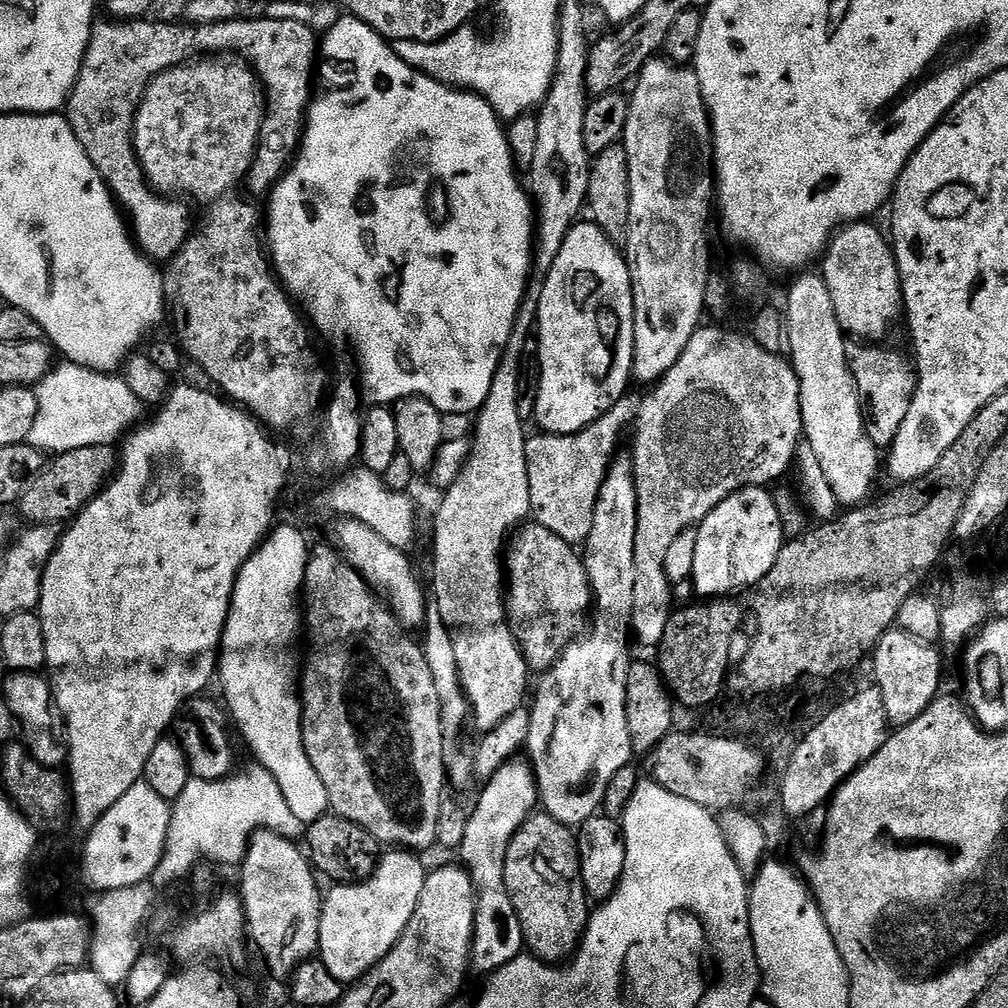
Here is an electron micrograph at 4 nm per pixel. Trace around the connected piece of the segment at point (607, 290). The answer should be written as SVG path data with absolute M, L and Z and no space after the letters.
M577 222L566 234L566 242L562 242L562 250L558 250L558 258L554 258L554 266L550 266L550 274L544 279L540 305L538 306L538 336L540 332L540 348L538 347L538 387L536 390L536 414L535 423L540 423L539 431L549 436L569 436L575 432L581 432L586 426L593 424L602 414L606 414L611 408L617 407L627 390L628 384L633 383L632 363L634 362L634 298L632 297L632 279L628 269L628 261L625 253L620 252L617 245L600 229L597 224L591 222Z

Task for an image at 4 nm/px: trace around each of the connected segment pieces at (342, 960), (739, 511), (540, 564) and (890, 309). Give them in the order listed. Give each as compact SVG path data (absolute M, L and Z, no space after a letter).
M411 850L385 852L371 878L361 884L336 884L329 892L327 889L322 900L318 958L345 986L355 984L390 954L410 918L414 918L418 898L422 898L426 867L421 857Z
M764 486L739 488L730 498L726 498L696 528L698 534L698 550L694 553L694 570L692 571L692 584L696 588L696 595L700 598L731 597L741 590L749 589L770 574L770 566L784 549L786 535L784 524L780 521L780 508L771 496L769 489Z
M535 522L525 523L511 537L510 547L506 552L508 625L511 626L516 642L533 673L543 674L554 667L572 642L584 635L590 624L590 609L593 604L592 587L586 574L583 555L573 545L558 538L558 534L546 530L546 526Z
M872 222L849 224L837 231L832 237L823 257L822 275L826 290L830 290L830 299L834 302L834 314L840 323L840 329L849 337L860 342L884 342L896 323L904 316L904 295L900 285L900 271L896 265L896 254L889 237L884 236L872 225Z

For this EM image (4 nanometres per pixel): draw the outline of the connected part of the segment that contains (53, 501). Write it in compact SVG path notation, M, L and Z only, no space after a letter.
M107 444L98 446L82 446L82 450L70 450L69 452L59 453L56 460L47 465L41 472L38 479L26 490L26 494L18 501L18 509L29 521L29 525L38 524L58 524L63 525L83 512L85 506L93 500L99 492L104 491L104 485L112 479L118 468L118 452L115 447Z

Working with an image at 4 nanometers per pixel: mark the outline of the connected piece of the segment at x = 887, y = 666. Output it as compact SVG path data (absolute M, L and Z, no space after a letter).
M889 630L881 636L870 653L875 687L882 690L889 725L903 726L914 722L937 699L940 692L939 647L923 644L918 638L899 630Z

